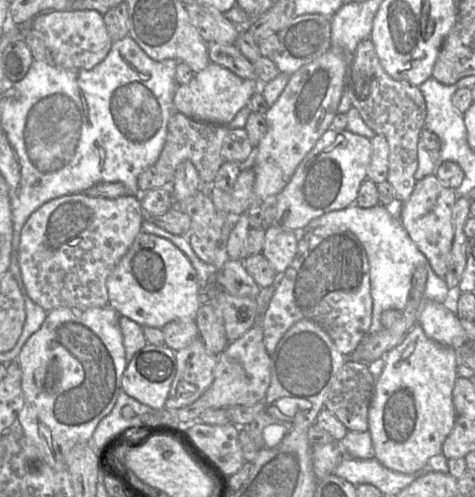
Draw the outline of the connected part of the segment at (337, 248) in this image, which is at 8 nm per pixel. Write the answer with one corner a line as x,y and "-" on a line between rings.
335,225
299,234
295,257
280,277
263,316
266,351
272,355
288,329
302,319
310,319
330,336
339,352
348,357
368,335
372,309
369,261
357,236

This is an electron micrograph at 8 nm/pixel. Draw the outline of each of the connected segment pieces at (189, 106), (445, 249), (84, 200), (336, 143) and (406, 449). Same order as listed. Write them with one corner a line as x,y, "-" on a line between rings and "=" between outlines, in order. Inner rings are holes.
210,62
204,70
195,73
187,84
177,86
173,97
174,111
193,120
227,126
242,108
247,107
252,95
260,88
257,79
240,78
227,68
=
430,174
417,181
407,201
400,205
400,221
411,240
426,256
434,272
441,278
446,275
454,238
452,211
458,192
444,186
=
76,193
55,198
43,204
30,215
22,228
20,238
18,262
28,296
34,303
41,306
46,312
65,307
87,309
109,305
109,296
106,286
107,279
121,258
127,253
134,240
141,233
141,226
144,221
143,214
144,210
142,209
139,199
132,195
125,195
117,199
108,199
91,197
85,193
=
329,128
297,166
289,183
272,199
276,208
275,224
302,231
315,218
356,205
359,187
367,179
370,160
371,140
347,129
=
416,323
404,341
384,358
385,365
376,379
368,412
374,458
390,470
410,474
424,467
430,458
442,454
443,443
454,427
453,390
458,377
458,351
430,339

